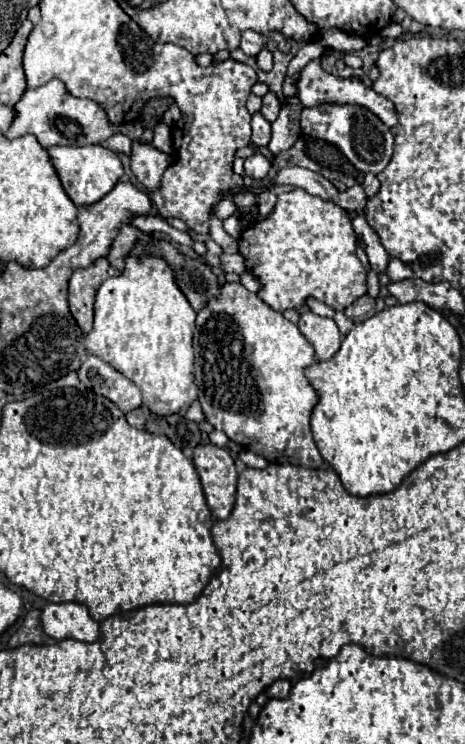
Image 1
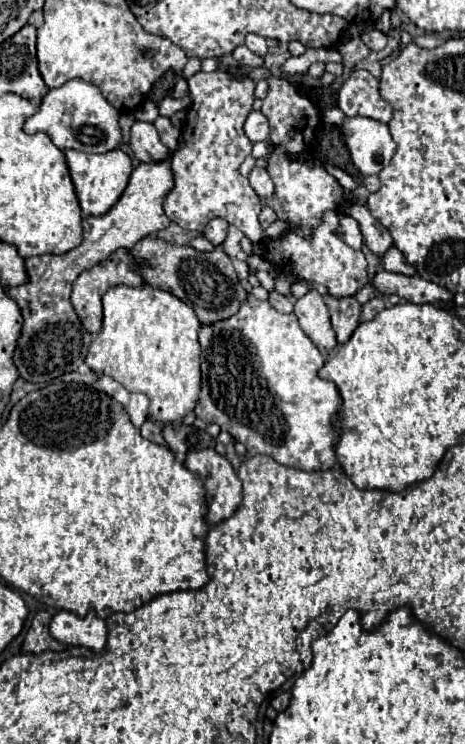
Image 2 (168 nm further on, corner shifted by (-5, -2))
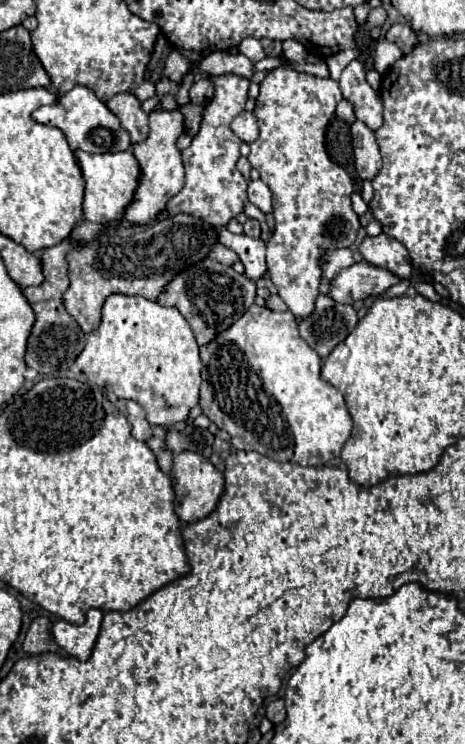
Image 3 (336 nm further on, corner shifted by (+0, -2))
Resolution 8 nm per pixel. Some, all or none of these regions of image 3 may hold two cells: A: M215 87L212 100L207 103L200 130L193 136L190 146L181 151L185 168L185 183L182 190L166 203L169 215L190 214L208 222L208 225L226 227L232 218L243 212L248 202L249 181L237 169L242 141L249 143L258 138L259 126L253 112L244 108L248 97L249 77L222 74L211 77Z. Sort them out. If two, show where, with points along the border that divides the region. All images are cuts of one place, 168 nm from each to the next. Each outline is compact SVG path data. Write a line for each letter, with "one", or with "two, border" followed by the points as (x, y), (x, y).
A: two, border (244, 110), (229, 124), (229, 127), (243, 140)

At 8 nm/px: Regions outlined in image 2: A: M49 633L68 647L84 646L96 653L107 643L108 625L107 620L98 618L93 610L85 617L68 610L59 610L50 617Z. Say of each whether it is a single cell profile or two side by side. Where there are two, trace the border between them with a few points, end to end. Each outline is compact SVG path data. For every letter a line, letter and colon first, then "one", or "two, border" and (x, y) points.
A: one

